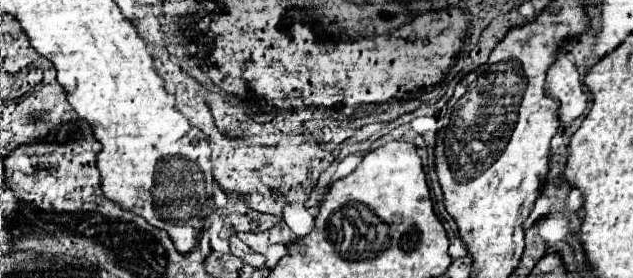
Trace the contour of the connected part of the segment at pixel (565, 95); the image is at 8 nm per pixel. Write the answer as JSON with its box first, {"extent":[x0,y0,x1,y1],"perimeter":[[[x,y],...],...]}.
{"extent":[547,55,587,127],"perimeter":[[[559,55],[547,73],[547,95],[561,103],[559,119],[563,127],[569,127],[573,119],[583,115],[587,109],[587,93],[581,83],[577,65],[567,57]]]}

